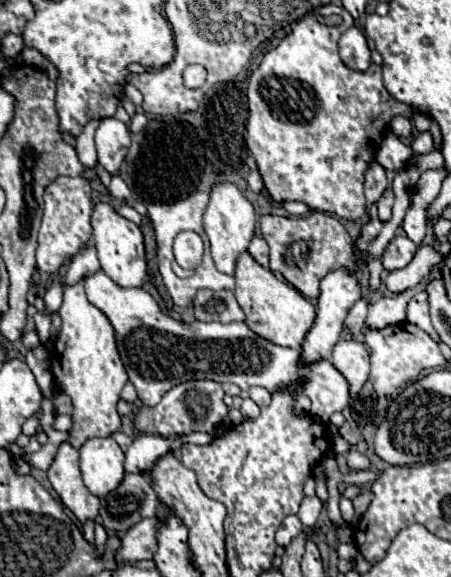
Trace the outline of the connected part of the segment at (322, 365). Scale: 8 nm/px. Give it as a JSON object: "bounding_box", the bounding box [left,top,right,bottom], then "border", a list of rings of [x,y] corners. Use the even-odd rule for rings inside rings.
{"bounding_box":[86,270,350,424],"border":[[[102,270],[86,276],[86,294],[112,322],[128,378],[146,406],[156,406],[176,384],[204,378],[232,382],[242,390],[250,386],[262,386],[270,392],[276,392],[276,388],[296,388],[296,394],[304,394],[312,400],[310,416],[314,420],[318,418],[322,424],[328,422],[332,412],[350,404],[348,382],[330,360],[318,360],[316,364],[304,364],[304,368],[300,368],[300,350],[276,346],[256,336],[244,322],[178,322],[162,314],[144,288],[122,288]]]}

